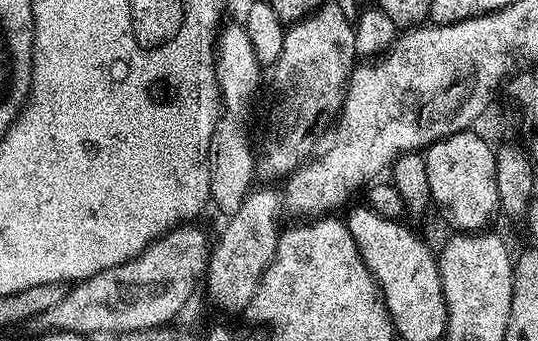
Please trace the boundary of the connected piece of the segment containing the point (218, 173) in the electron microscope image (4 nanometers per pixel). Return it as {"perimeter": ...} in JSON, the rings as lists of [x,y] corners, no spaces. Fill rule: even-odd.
{"perimeter":[[[239,23],[220,28],[213,52],[221,110],[209,145],[210,200],[224,214],[223,216],[230,217],[240,209],[245,196],[252,190],[253,177],[256,178],[257,175],[257,157],[251,149],[248,117],[263,67],[253,50],[247,31]]]}

